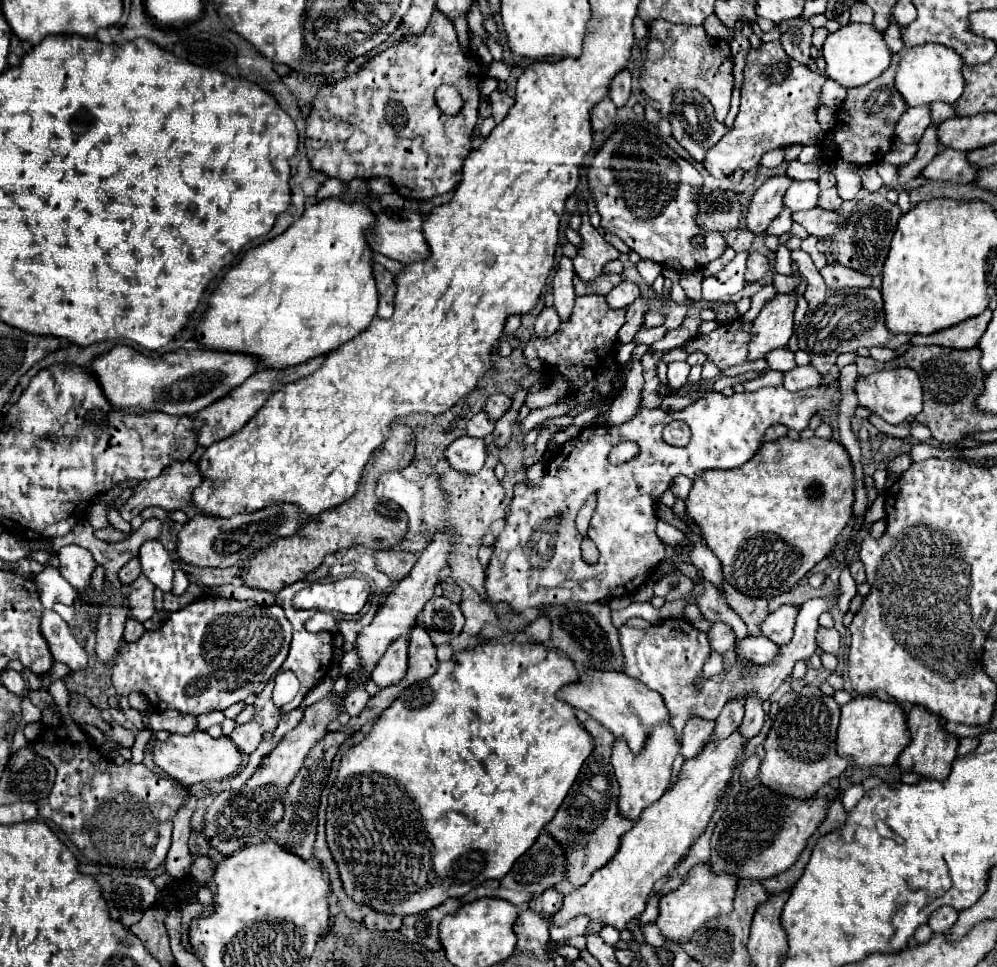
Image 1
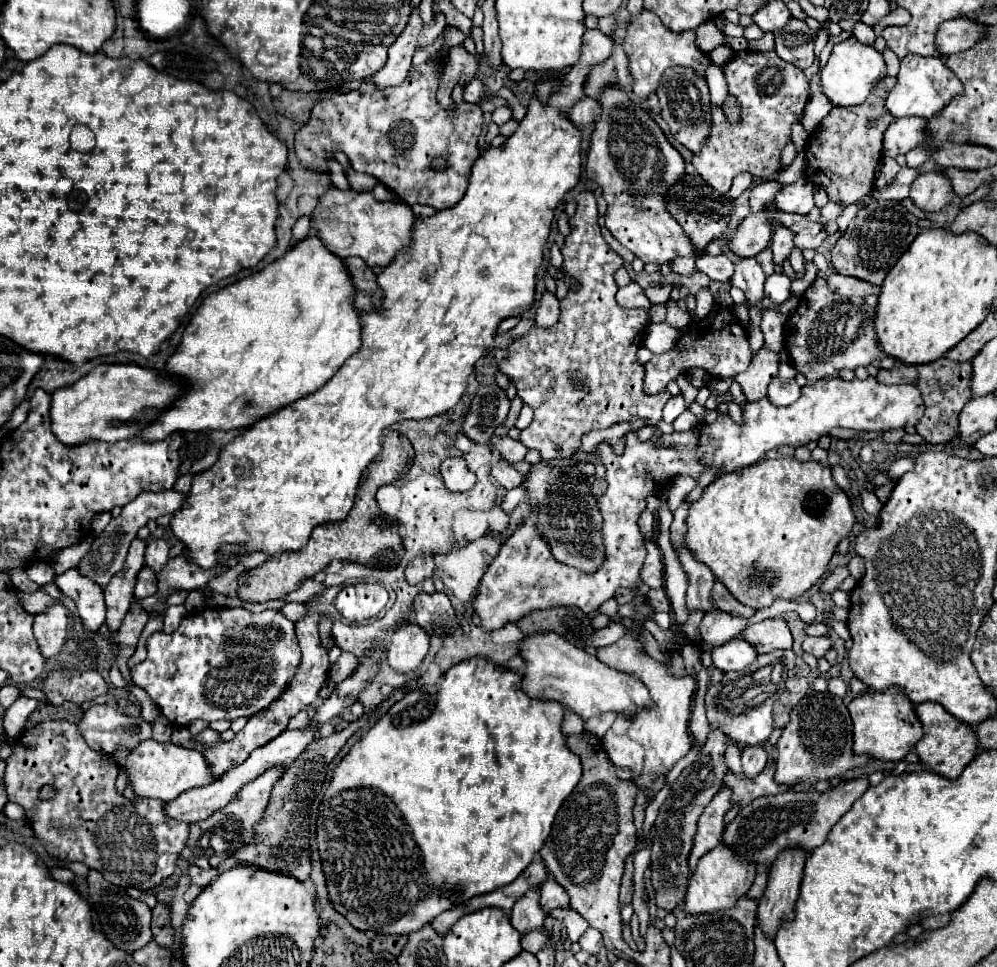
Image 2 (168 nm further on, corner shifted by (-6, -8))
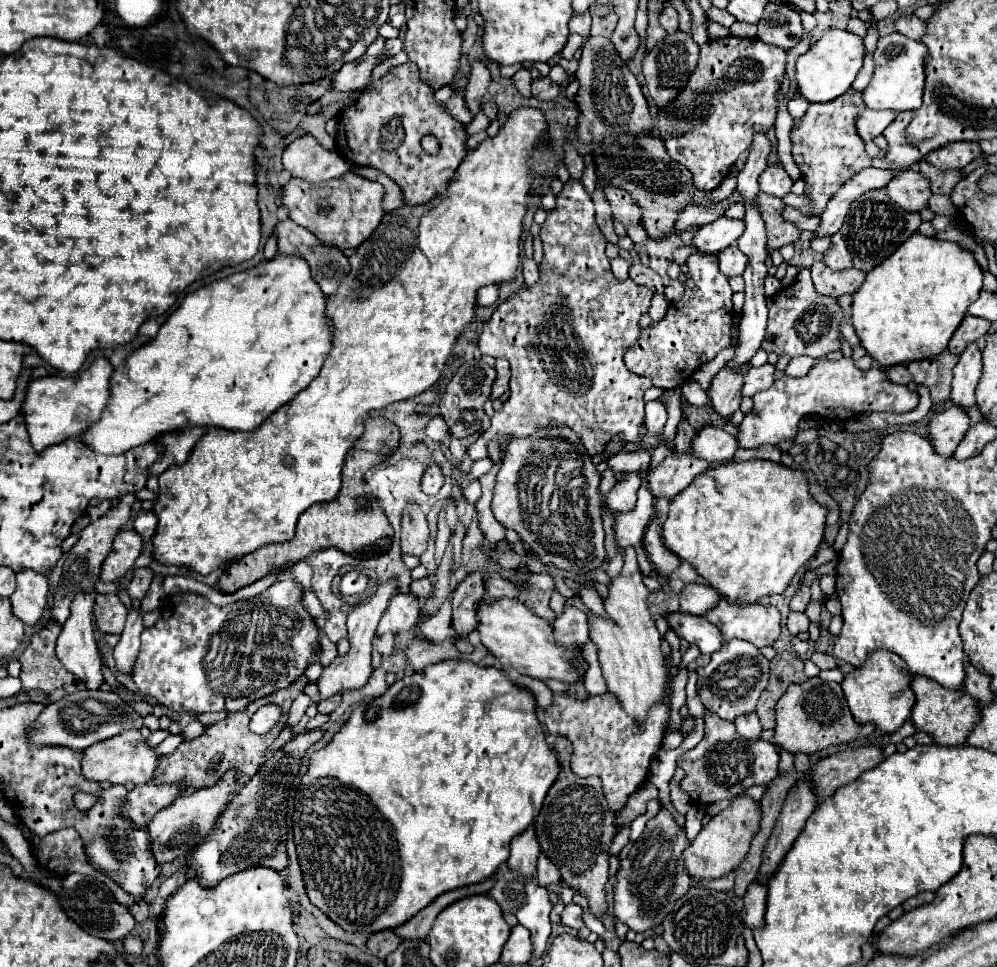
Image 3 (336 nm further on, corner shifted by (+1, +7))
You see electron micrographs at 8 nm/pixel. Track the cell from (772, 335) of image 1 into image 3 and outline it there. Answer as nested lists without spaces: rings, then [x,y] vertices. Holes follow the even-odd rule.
[[[747,366],[723,368],[711,380],[711,386],[707,390],[709,404],[715,408],[715,412],[719,412],[727,420],[735,410],[739,410],[739,404],[741,404],[741,398],[743,398],[741,388],[743,388],[743,380],[745,380],[747,370],[749,370]]]

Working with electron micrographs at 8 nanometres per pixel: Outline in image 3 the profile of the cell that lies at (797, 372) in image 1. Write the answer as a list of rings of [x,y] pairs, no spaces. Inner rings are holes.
[[[763,364],[759,368],[751,368],[745,376],[745,384],[741,390],[743,396],[753,396],[757,392],[771,388],[775,384],[775,374],[777,374],[777,368],[773,364]]]

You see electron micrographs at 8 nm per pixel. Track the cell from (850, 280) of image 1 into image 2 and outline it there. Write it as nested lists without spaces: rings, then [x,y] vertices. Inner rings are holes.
[[[832,273],[828,279],[828,287],[830,291],[842,295],[842,297],[866,297],[866,295],[878,295],[880,287],[874,287],[872,283],[866,283],[862,279],[854,279],[854,277],[846,277],[840,273]]]

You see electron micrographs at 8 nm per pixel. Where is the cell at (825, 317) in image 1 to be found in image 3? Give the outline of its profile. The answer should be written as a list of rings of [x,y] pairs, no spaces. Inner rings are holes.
[[[803,268],[799,270],[795,282],[787,288],[783,288],[779,294],[767,298],[769,308],[769,324],[763,338],[761,348],[767,352],[777,352],[789,358],[795,356],[811,356],[811,358],[823,358],[829,352],[841,350],[843,334],[841,334],[841,322],[847,318],[839,306],[837,296],[825,296],[819,294],[813,288],[811,270]]]

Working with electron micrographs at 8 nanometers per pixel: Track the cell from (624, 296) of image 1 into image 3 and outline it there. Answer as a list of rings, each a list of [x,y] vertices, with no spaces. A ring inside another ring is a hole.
[[[621,256],[611,260],[611,270],[617,280],[627,280],[629,278],[629,262],[625,262]]]

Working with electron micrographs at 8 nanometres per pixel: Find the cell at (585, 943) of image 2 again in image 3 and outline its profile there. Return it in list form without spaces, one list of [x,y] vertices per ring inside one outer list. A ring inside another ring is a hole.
[[[567,904],[563,914],[561,914],[561,922],[565,926],[571,926],[575,930],[581,930],[585,924],[583,924],[583,908],[579,904]]]

